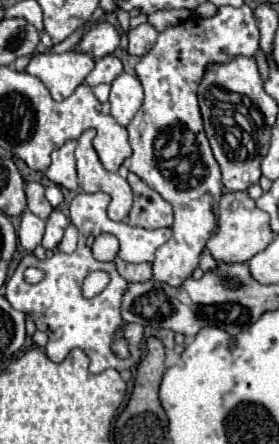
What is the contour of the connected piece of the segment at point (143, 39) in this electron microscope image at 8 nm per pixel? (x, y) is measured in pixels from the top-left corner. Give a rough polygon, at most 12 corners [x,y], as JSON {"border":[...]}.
{"border":[[148,23],[130,29],[128,53],[146,55],[158,31]]}

